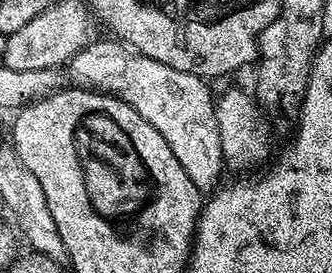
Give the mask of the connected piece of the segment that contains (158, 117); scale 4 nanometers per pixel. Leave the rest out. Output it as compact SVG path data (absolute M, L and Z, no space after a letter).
M106 38L92 41L74 55L69 64L70 82L80 89L124 99L165 137L169 149L173 149L173 157L181 161L181 169L189 173L189 181L197 185L199 192L214 192L224 178L225 164L221 137L217 133L215 95L207 88L210 87L208 80L193 73L181 73L181 69L169 69L169 65L161 65L161 61L138 54L114 38Z

